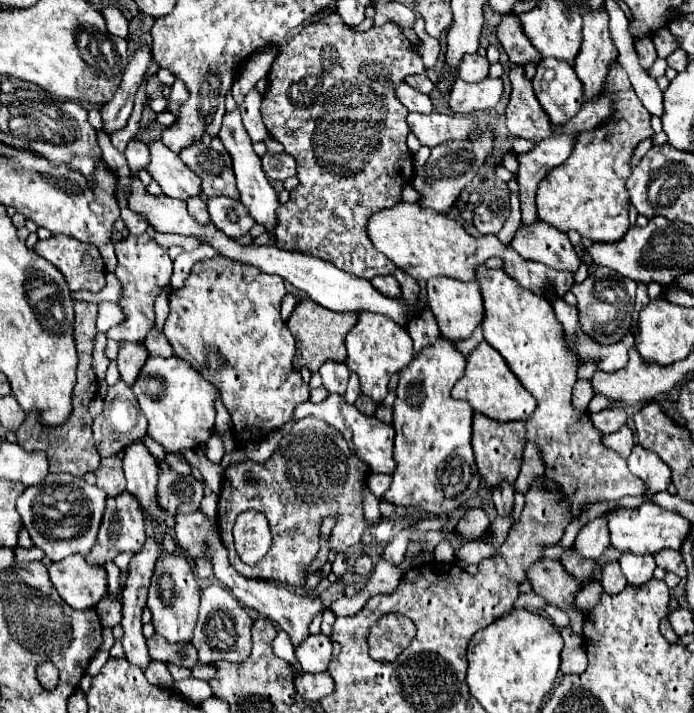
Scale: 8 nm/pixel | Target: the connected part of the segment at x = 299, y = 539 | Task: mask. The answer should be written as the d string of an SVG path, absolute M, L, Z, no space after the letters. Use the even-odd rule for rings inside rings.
M316 417L300 419L294 425L294 429L282 437L278 449L266 463L246 461L246 463L228 467L224 473L224 487L222 487L220 501L218 501L218 523L220 523L222 543L230 551L230 555L228 555L230 565L244 577L266 579L266 581L276 579L282 583L302 587L307 577L304 575L304 569L320 551L320 523L324 517L336 519L336 525L334 525L332 537L330 537L330 551L346 551L348 547L362 541L362 533L370 527L364 517L364 499L362 499L362 491L364 491L364 487L368 487L366 485L368 473L370 473L370 467L366 463L362 463L348 449L342 433L338 433L334 427L330 427L328 423L324 423ZM250 509L264 513L272 527L272 549L256 565L242 563L232 545L232 525L242 511L250 511Z

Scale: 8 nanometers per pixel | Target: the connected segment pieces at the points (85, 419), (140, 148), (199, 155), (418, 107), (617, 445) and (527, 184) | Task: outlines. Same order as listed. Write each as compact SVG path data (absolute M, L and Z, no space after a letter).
M74 335L76 341L76 351L78 351L78 383L74 387L74 415L68 419L68 423L64 423L64 427L42 427L38 423L38 415L30 413L26 417L26 421L20 425L20 429L16 431L18 437L18 445L24 451L44 451L48 455L48 463L50 463L50 473L70 473L74 477L84 477L90 471L96 471L100 457L96 455L96 447L94 447L94 439L92 439L92 415L88 413L88 403L96 397L98 393L98 383L96 383L96 375L92 371L92 341L96 335Z
M132 139L126 147L126 161L128 161L128 167L132 171L134 177L138 177L138 171L146 169L148 167L148 161L150 161L150 151L148 151L148 145L144 141L138 141L138 139Z
M214 137L208 147L202 141L192 143L180 151L180 159L202 179L202 189L208 197L232 197L240 199L240 191L236 187L236 177L232 169L232 157L224 149L222 141Z
M400 83L400 87L396 87L396 97L404 103L404 107L412 113L432 113L432 101L428 95L418 93L416 89L412 89L408 83Z
M620 427L620 431L604 435L602 443L604 443L604 447L616 451L622 459L628 459L632 445L634 445L634 437L632 437L632 431L628 427Z
M560 133L540 141L532 151L518 157L518 185L520 185L520 209L522 209L522 227L536 223L536 189L538 183L552 171L556 165L562 165L574 149L578 133Z

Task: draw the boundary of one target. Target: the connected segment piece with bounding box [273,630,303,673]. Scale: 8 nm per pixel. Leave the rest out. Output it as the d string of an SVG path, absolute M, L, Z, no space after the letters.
M280 630L278 632L276 639L273 641L273 651L278 657L292 664L299 673L303 672L301 665L296 659L294 647L285 631Z

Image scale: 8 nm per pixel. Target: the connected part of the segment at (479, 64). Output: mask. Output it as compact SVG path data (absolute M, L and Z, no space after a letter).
M468 53L460 61L458 77L468 83L476 83L476 81L482 81L484 77L488 77L488 67L490 67L490 63L486 57L482 57L478 53Z

